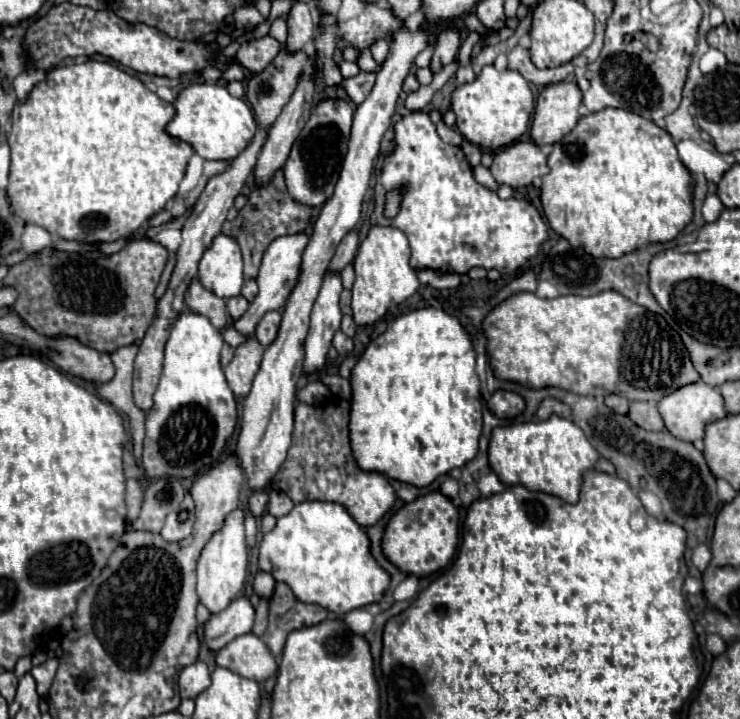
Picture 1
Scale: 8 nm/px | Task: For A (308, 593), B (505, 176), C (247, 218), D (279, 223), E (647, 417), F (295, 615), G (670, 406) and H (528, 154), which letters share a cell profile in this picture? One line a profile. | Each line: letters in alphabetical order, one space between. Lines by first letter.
A
B H
C D
E
F
G

